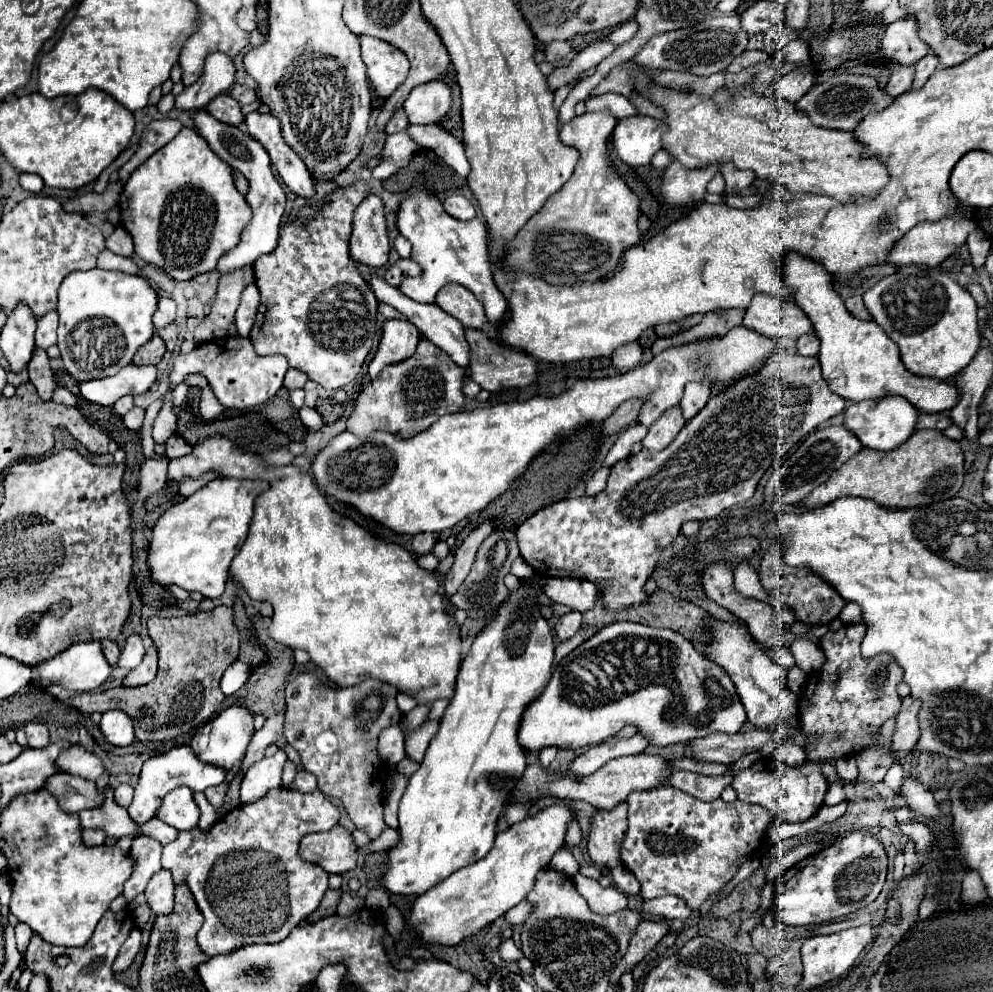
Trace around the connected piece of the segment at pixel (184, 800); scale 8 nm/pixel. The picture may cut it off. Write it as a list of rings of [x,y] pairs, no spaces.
[[[178,787],[178,789],[170,791],[170,795],[164,797],[156,817],[162,819],[164,823],[172,825],[174,829],[188,831],[188,829],[194,829],[198,825],[200,809],[198,809],[190,789]]]

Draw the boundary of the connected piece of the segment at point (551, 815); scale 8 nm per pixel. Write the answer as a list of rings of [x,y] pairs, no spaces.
[[[552,805],[552,807],[546,807],[546,809],[538,811],[532,817],[526,817],[524,821],[508,827],[506,831],[498,831],[494,849],[484,859],[480,859],[480,861],[476,861],[476,863],[472,863],[468,867],[462,867],[462,869],[454,871],[450,877],[446,877],[444,881],[440,881],[438,885],[434,885],[430,891],[426,891],[424,895],[420,895],[416,899],[414,909],[412,909],[412,917],[410,917],[410,921],[406,925],[408,935],[396,947],[398,955],[404,955],[402,947],[406,943],[416,943],[416,939],[412,937],[412,929],[416,929],[422,935],[424,943],[426,941],[434,941],[434,943],[442,943],[442,945],[458,945],[464,937],[480,931],[482,927],[486,927],[488,923],[492,923],[500,915],[504,915],[508,909],[512,909],[514,905],[518,905],[522,899],[526,899],[526,895],[534,887],[538,871],[546,869],[548,863],[550,863],[550,859],[554,857],[554,853],[560,851],[566,845],[564,837],[566,837],[568,825],[572,821],[578,821],[576,811],[572,807],[568,807],[568,805]]]

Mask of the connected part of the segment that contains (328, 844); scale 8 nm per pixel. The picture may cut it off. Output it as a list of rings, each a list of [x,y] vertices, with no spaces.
[[[336,825],[330,831],[308,833],[300,841],[298,855],[320,865],[328,873],[346,873],[356,867],[356,847],[350,831]]]

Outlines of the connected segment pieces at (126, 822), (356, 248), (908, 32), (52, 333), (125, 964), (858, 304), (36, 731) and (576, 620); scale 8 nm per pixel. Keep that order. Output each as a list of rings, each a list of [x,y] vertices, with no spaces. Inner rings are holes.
[[[112,787],[104,789],[104,803],[96,809],[86,809],[80,813],[82,827],[86,829],[100,829],[106,837],[128,837],[140,831],[142,825],[130,819],[128,811],[120,807],[112,797]]]
[[[366,195],[354,211],[350,237],[350,255],[368,267],[382,267],[388,261],[388,235],[384,223],[382,201],[376,195]]]
[[[912,17],[900,19],[886,27],[880,47],[882,59],[896,65],[912,65],[918,63],[928,51],[930,47],[920,41],[916,33],[916,21]]]
[[[48,311],[46,315],[42,315],[36,329],[36,347],[48,349],[50,345],[56,345],[56,327],[58,327],[56,311]]]
[[[134,927],[132,933],[128,935],[128,939],[124,941],[124,945],[120,947],[120,953],[118,953],[116,961],[114,961],[114,971],[116,973],[120,973],[120,971],[130,967],[130,963],[136,957],[136,953],[140,951],[140,945],[142,945],[142,935],[140,935],[140,929]]]
[[[852,295],[852,297],[848,297],[848,299],[846,299],[846,309],[848,309],[854,317],[858,317],[858,319],[872,319],[872,315],[870,315],[868,309],[864,307],[860,295]]]
[[[28,723],[26,737],[28,737],[28,747],[34,747],[34,749],[42,749],[50,743],[50,731],[44,723]]]
[[[570,611],[570,613],[566,613],[566,615],[562,615],[558,619],[558,623],[556,623],[554,629],[556,629],[558,639],[566,641],[566,639],[570,639],[580,629],[580,625],[582,625],[582,613]]]

